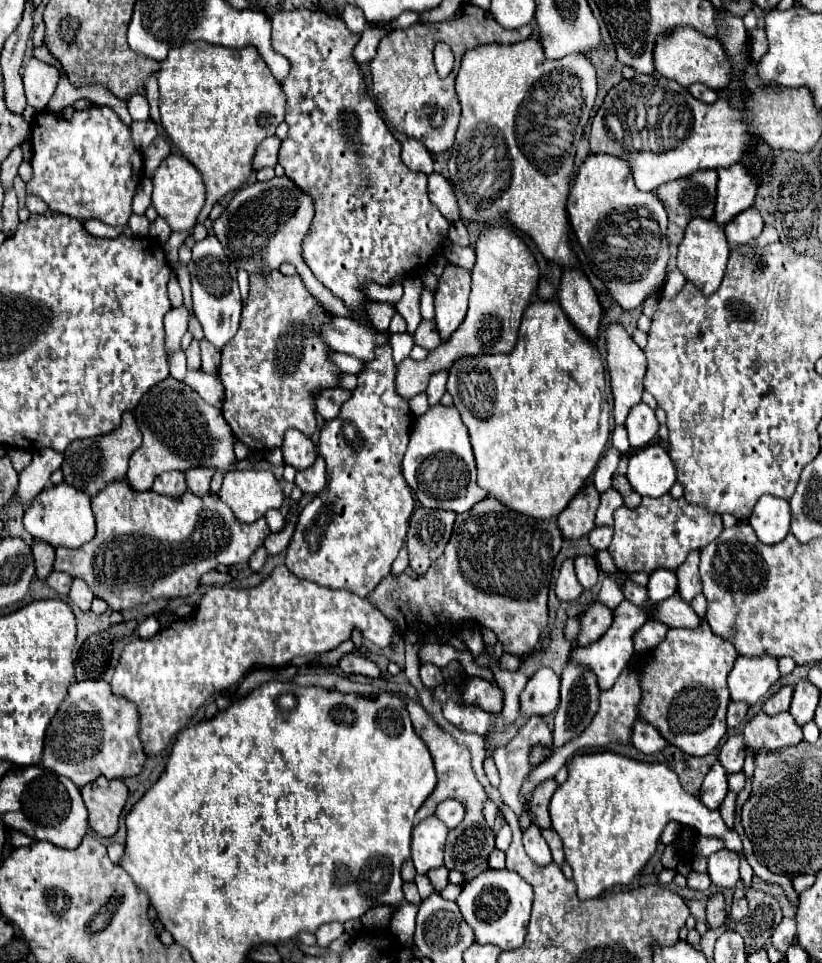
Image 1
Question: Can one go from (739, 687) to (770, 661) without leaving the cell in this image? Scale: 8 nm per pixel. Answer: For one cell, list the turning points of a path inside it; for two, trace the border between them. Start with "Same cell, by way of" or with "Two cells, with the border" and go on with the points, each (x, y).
Same cell, by way of (756, 678)

